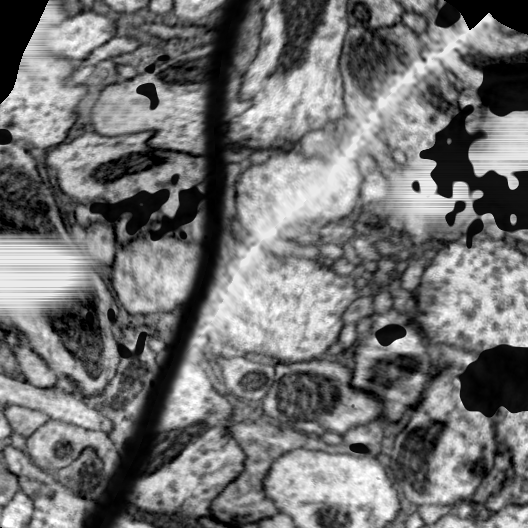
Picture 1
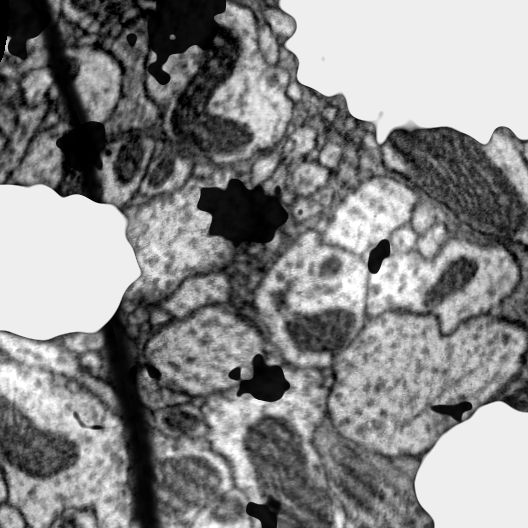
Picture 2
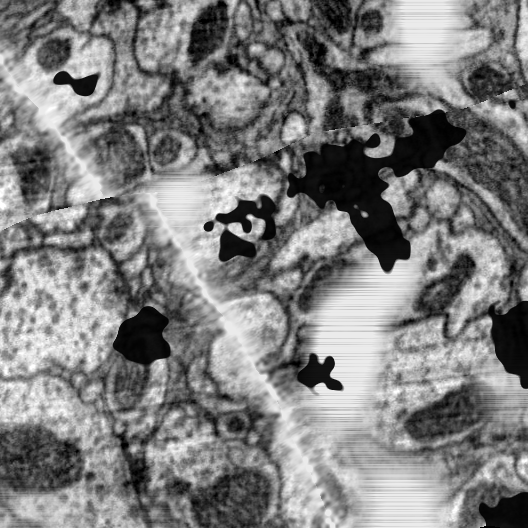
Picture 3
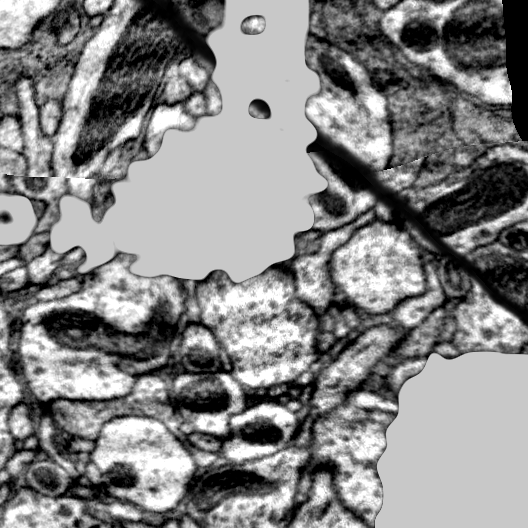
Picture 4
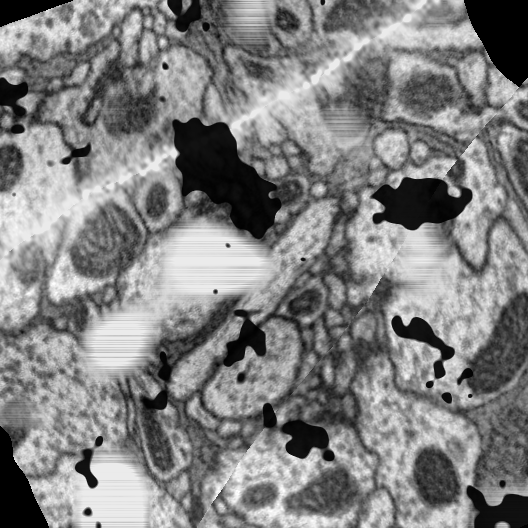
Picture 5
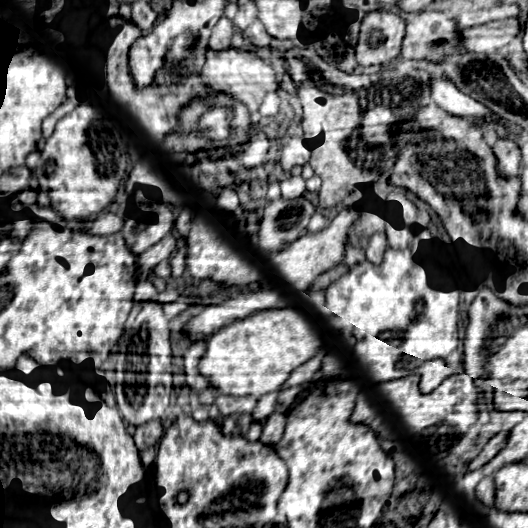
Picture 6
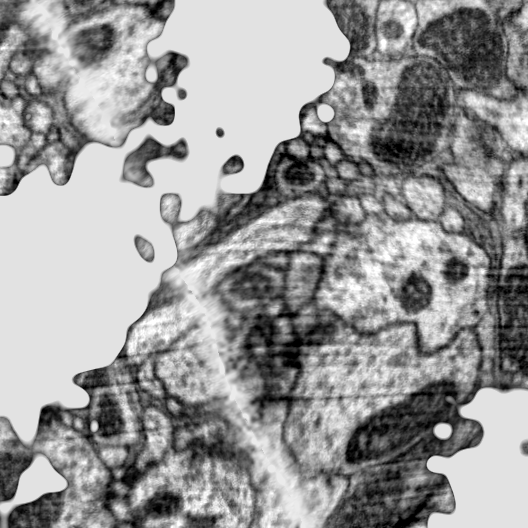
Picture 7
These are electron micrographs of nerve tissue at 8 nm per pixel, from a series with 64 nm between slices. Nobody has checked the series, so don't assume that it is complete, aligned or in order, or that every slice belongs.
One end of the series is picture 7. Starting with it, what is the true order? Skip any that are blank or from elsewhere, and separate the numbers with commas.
7, 5, 6, 3, 1, 4, 2

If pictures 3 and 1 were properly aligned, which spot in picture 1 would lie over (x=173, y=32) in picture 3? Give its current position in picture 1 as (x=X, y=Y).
(x=183, y=466)

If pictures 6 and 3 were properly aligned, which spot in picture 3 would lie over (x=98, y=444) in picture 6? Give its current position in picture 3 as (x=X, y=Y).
(x=78, y=441)

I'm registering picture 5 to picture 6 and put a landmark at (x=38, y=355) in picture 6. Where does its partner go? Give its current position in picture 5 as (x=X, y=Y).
(x=74, y=456)

